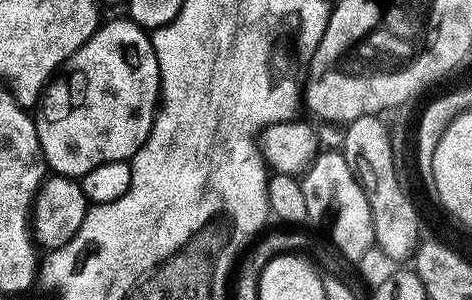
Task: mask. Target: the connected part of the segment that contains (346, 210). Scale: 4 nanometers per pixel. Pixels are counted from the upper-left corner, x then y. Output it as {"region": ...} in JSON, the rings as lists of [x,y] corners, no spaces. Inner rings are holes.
{"region":[[[322,151],[317,159],[309,165],[300,177],[303,194],[309,199],[310,213],[317,214],[320,208],[333,211],[333,221],[329,224],[329,236],[333,244],[351,262],[358,262],[367,250],[375,247],[373,239],[373,219],[371,206],[367,206],[367,194],[363,186],[355,178],[351,166],[347,166],[344,155],[340,151]]]}

